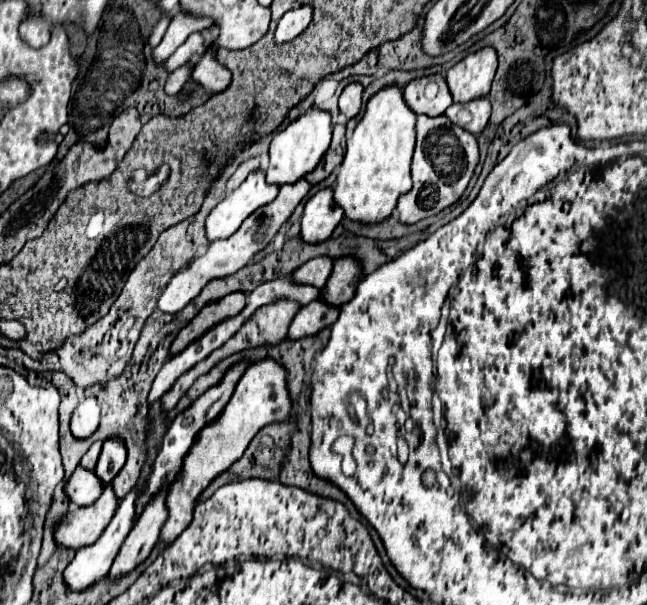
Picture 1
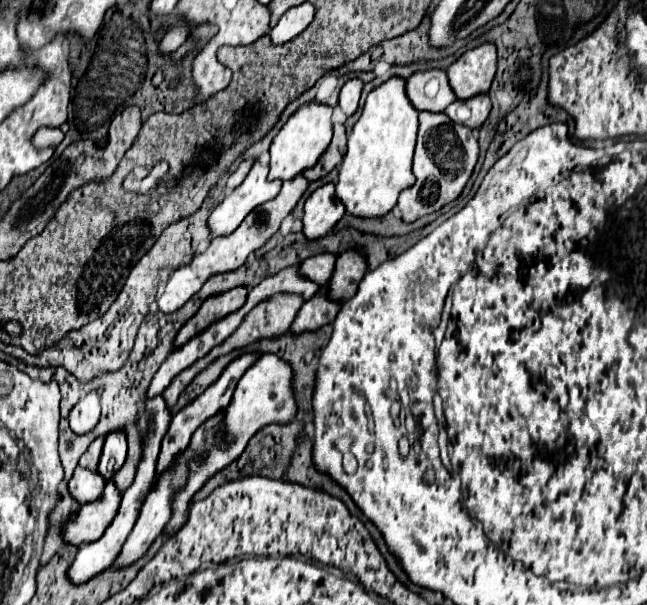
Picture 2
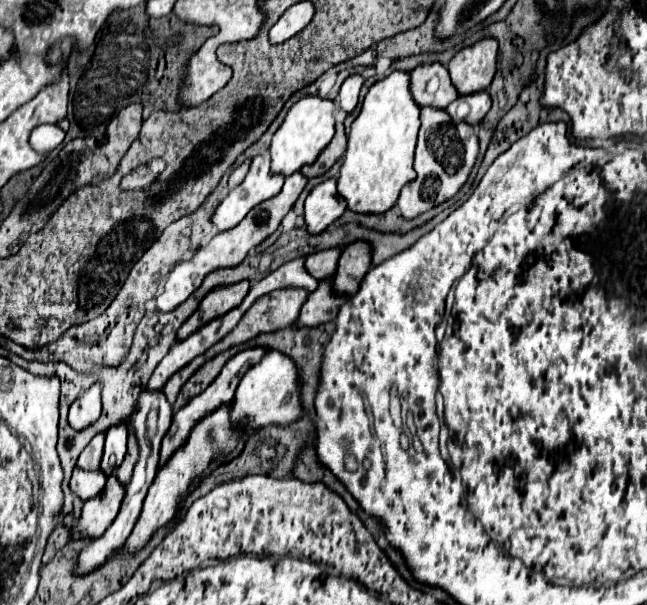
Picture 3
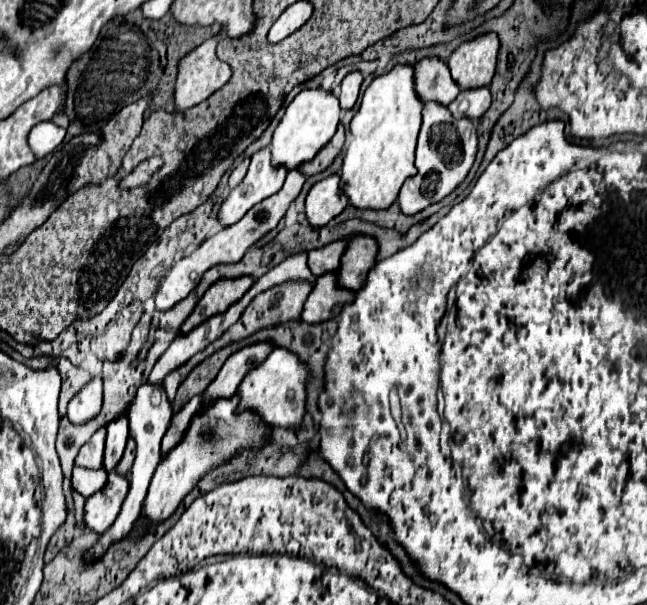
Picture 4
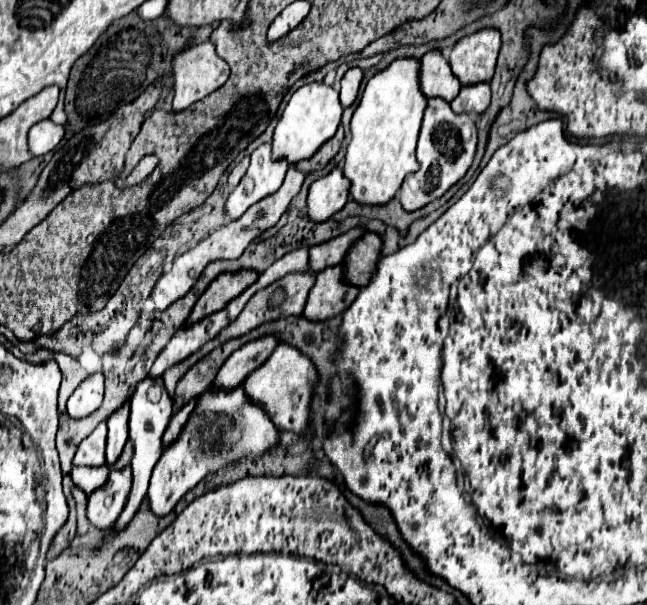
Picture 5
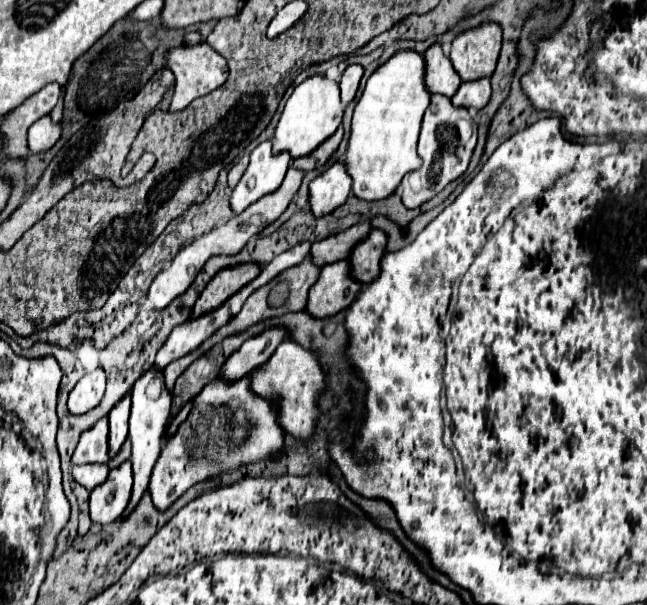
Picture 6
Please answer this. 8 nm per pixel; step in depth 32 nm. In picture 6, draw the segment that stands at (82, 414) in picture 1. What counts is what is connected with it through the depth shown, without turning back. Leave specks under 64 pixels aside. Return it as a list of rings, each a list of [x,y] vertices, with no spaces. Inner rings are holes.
[[[102,368],[86,374],[68,396],[68,412],[78,416],[96,408],[96,404],[100,404],[104,396],[104,386],[106,386],[106,374],[102,372]]]

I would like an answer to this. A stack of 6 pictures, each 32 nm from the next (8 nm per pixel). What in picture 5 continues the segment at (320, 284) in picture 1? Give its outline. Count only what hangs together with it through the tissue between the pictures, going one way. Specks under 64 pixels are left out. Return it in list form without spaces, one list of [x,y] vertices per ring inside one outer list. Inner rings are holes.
[[[354,228],[354,230],[350,230],[348,234],[342,234],[342,236],[334,238],[334,240],[328,240],[328,242],[324,242],[324,244],[320,244],[320,246],[312,246],[312,248],[310,248],[310,262],[308,262],[308,264],[310,264],[310,270],[318,274],[318,272],[322,272],[324,268],[338,266],[338,264],[344,260],[350,244],[352,244],[360,234],[364,234],[362,228]]]

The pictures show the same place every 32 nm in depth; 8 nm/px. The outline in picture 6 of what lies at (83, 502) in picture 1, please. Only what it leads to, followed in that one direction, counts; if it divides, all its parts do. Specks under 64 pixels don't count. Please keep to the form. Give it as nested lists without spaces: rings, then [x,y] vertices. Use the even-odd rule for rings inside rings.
[[[82,464],[72,468],[72,478],[88,492],[92,492],[96,486],[104,484],[104,480],[108,478],[108,472],[110,472],[108,464]]]

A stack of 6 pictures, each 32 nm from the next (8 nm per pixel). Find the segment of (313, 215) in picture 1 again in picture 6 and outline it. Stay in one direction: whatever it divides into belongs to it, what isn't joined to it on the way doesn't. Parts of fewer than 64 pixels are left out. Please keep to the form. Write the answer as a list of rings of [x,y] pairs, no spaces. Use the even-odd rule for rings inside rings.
[[[336,162],[330,170],[310,182],[310,210],[316,218],[332,214],[340,208],[352,188],[352,180],[346,174],[346,166]]]

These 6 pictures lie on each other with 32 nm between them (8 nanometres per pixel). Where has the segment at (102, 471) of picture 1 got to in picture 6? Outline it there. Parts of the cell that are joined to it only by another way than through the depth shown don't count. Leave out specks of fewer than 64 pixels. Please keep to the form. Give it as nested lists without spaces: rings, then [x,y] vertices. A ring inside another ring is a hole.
[[[124,396],[124,400],[110,412],[108,422],[110,422],[110,434],[108,434],[108,456],[114,458],[126,436],[128,436],[128,414],[130,414],[130,396]]]

